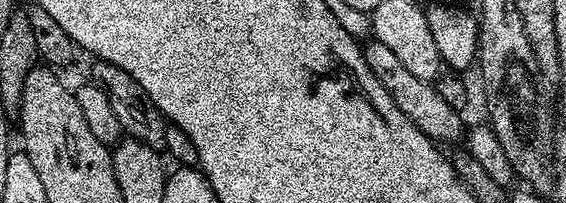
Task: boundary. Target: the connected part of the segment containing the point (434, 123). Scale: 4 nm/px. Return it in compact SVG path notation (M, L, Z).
M369 40L364 43L363 49L367 68L371 68L371 72L375 72L375 80L379 80L379 84L383 84L383 88L387 88L391 100L395 100L395 104L399 104L399 112L403 112L403 116L407 116L407 120L411 120L411 124L415 124L415 128L419 128L419 132L423 132L438 144L457 142L460 138L462 141L463 125L458 111L452 110L447 104L447 100L443 100L443 96L439 96L433 82L424 82L413 73L407 72L407 68L403 68L403 64L399 64L395 52L391 52L391 48L387 48L387 44Z

